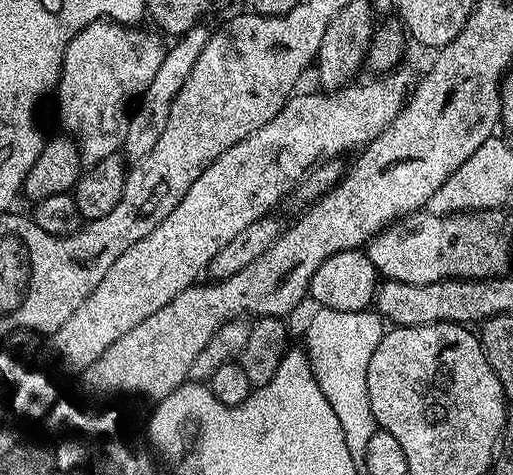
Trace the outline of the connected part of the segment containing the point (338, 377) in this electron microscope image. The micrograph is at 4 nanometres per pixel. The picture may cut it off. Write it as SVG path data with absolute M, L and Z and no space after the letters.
M322 307L314 310L311 322L307 325L307 345L305 352L311 361L311 370L321 387L321 395L329 399L329 407L341 419L341 431L345 431L345 444L349 446L349 451L358 454L361 443L373 435L377 428L373 419L373 411L369 407L369 383L367 382L367 368L369 359L373 359L373 351L377 351L377 343L381 343L385 332L385 322L378 313L374 311L364 311L362 313L350 313L349 311L333 311Z

